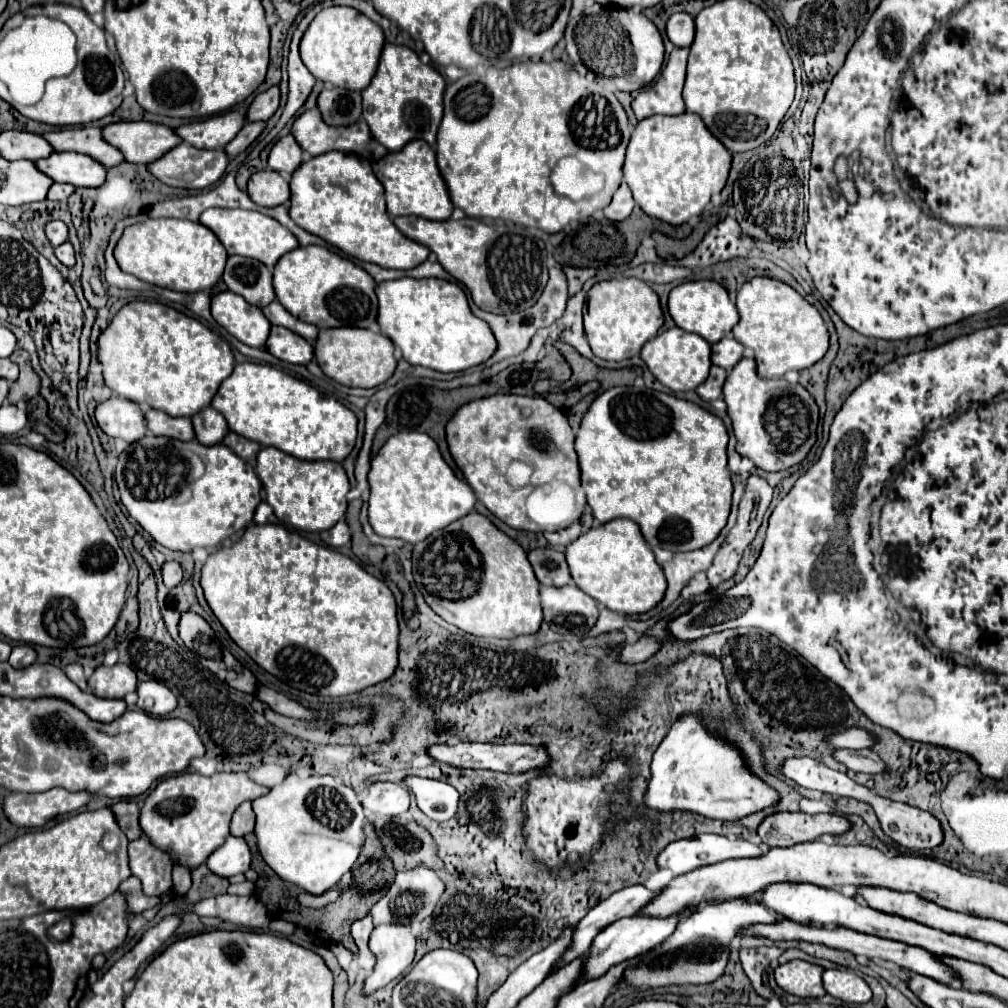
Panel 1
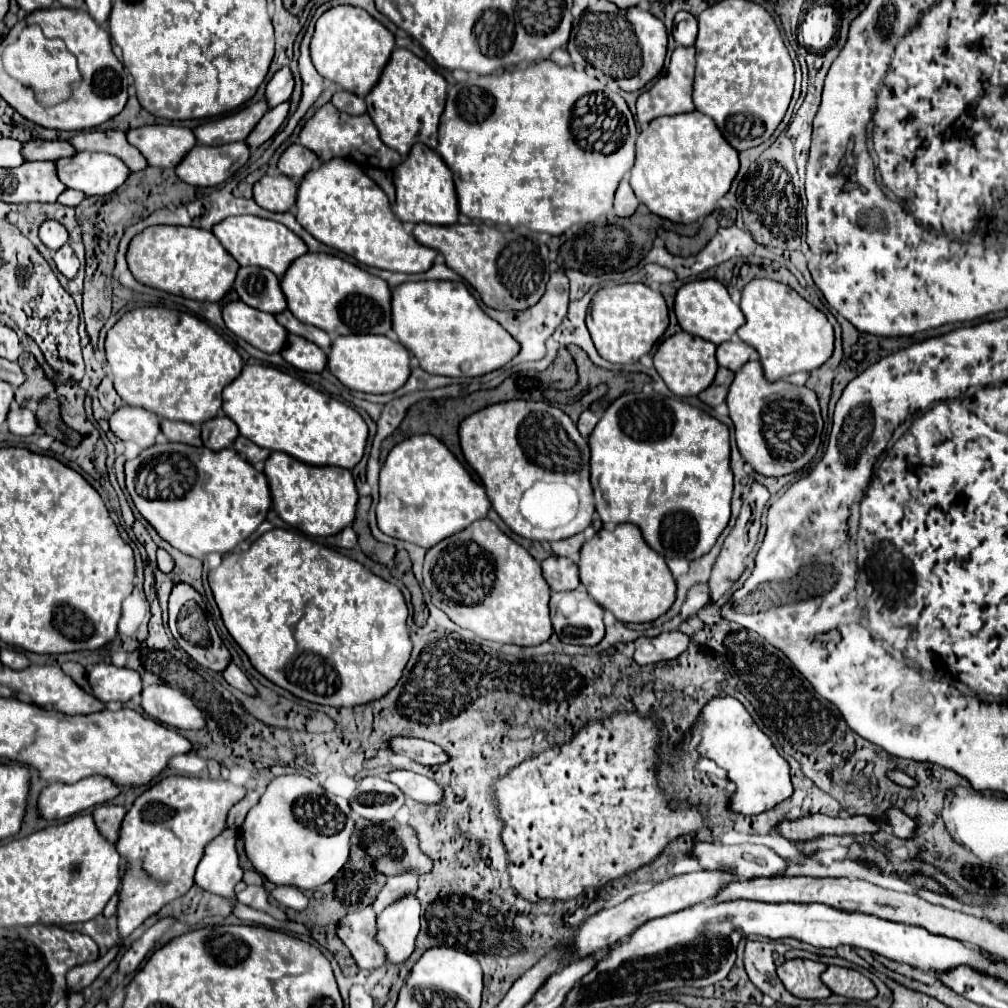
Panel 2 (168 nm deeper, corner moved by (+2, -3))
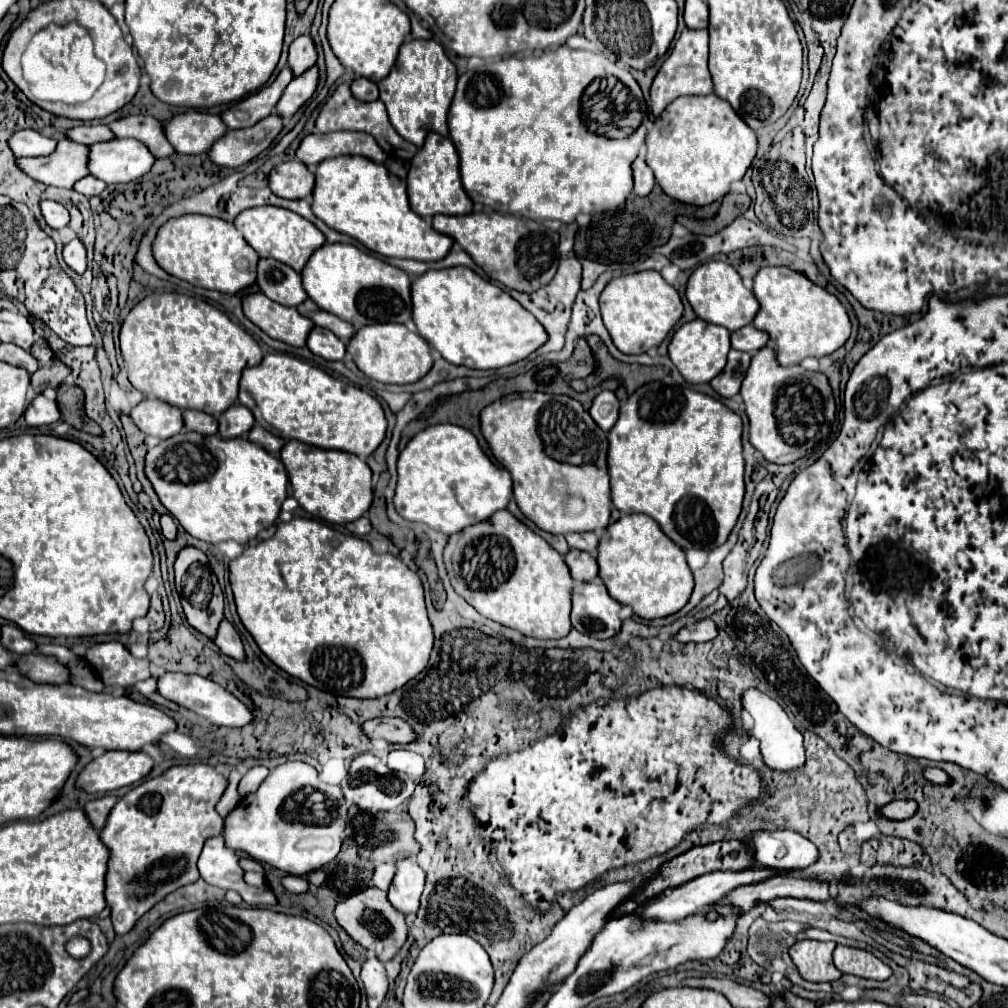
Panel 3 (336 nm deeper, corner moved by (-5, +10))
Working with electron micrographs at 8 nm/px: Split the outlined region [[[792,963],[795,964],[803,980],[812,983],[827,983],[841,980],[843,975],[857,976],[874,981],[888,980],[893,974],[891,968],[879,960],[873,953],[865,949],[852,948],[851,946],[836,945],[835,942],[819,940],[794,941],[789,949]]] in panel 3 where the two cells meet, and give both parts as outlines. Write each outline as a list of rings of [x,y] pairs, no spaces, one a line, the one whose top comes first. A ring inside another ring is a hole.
[[[794,941],[789,949],[789,955],[803,980],[812,983],[834,982],[841,980],[843,976],[833,962],[836,946],[835,942],[831,941]]]
[[[837,945],[833,962],[843,975],[857,976],[874,981],[888,980],[893,974],[891,968],[865,949]]]

